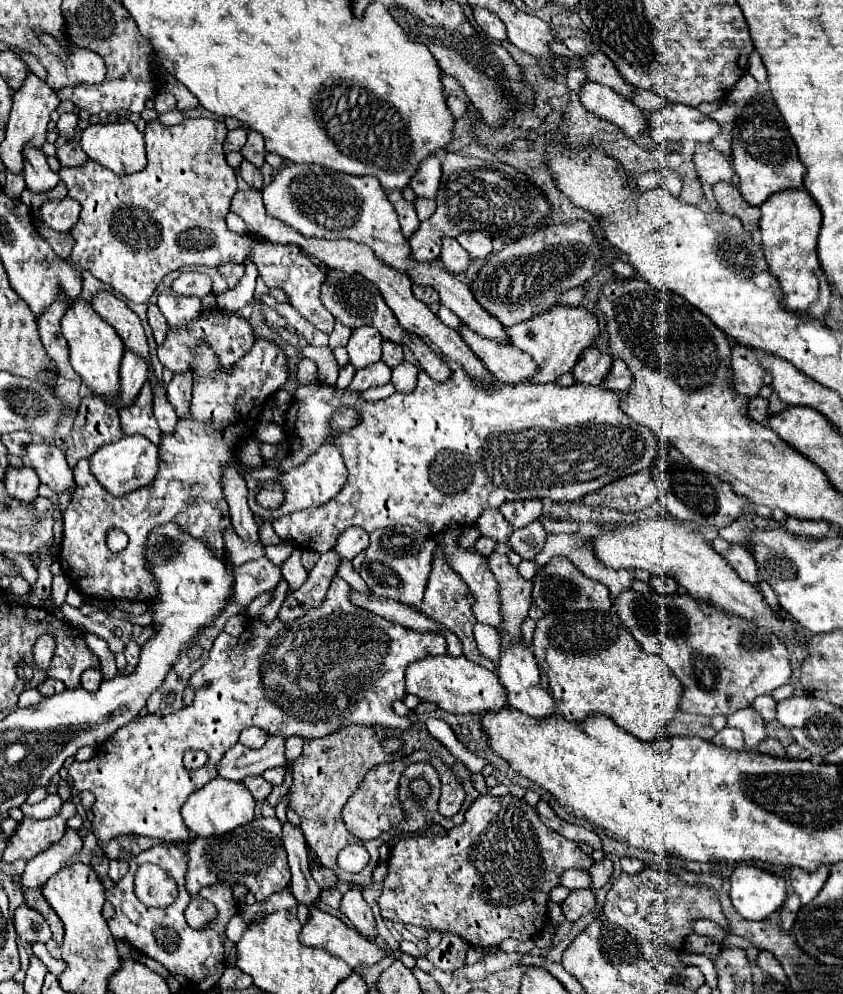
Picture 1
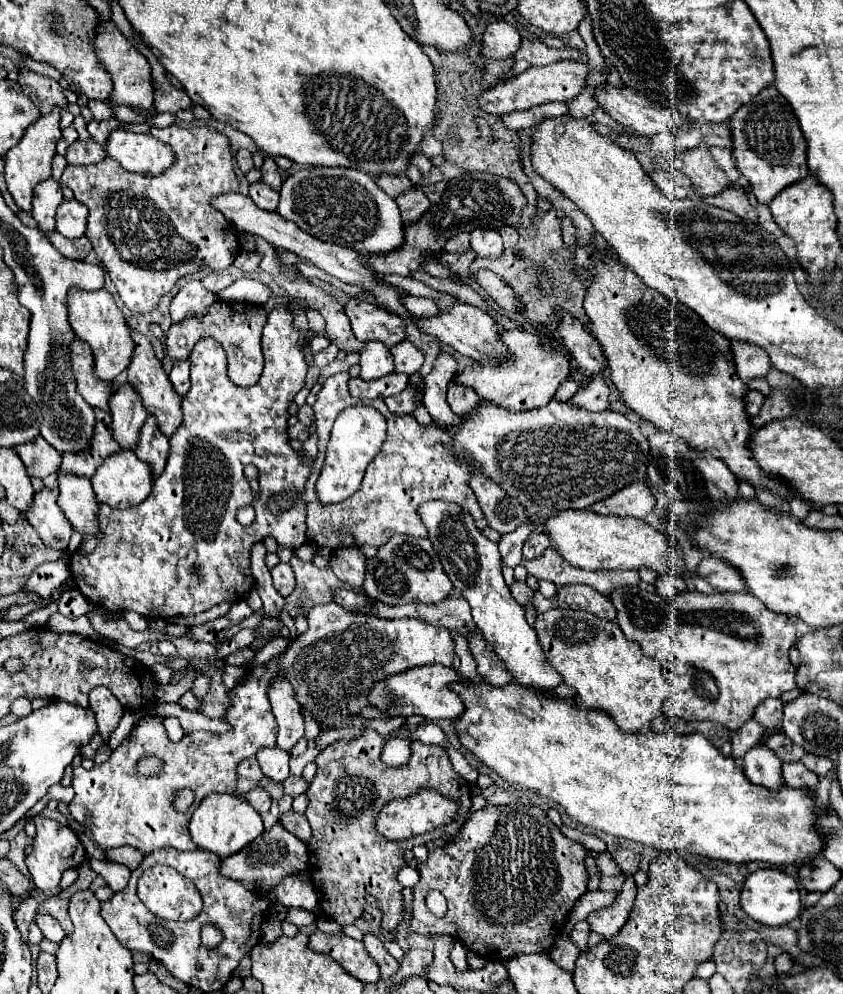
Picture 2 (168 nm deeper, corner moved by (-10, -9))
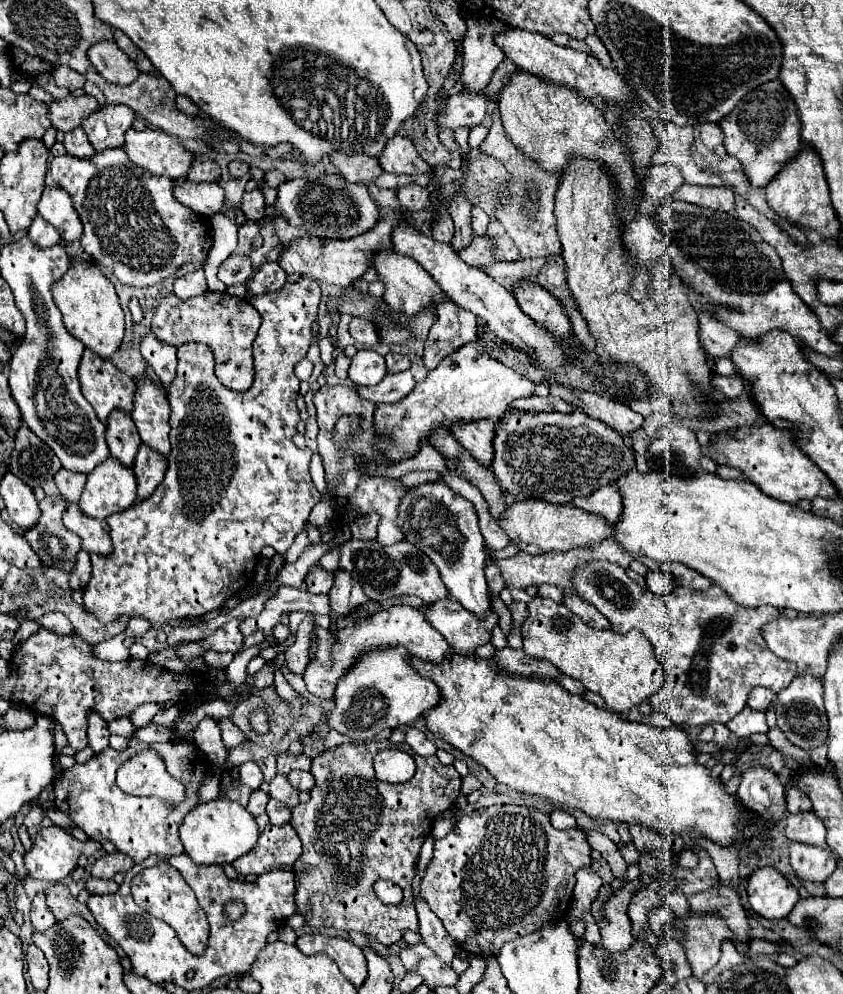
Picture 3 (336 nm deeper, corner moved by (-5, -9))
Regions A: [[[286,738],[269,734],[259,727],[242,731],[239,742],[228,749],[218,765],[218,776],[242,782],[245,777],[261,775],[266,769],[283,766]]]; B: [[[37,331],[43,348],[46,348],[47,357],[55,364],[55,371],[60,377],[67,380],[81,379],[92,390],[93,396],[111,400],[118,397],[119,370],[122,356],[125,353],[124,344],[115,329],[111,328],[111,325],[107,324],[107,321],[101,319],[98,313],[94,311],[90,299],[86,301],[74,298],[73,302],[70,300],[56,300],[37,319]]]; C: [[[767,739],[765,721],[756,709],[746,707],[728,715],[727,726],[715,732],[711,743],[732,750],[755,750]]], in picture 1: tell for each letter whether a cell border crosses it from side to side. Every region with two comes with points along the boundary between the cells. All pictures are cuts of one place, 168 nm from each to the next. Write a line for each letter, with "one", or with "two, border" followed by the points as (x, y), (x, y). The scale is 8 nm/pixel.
A: two, border (268, 733), (265, 742), (259, 748), (249, 748), (238, 742)
B: two, border (71, 302), (61, 317), (60, 328), (68, 346), (70, 365), (81, 378)
C: two, border (727, 726), (738, 728), (742, 732), (745, 747)

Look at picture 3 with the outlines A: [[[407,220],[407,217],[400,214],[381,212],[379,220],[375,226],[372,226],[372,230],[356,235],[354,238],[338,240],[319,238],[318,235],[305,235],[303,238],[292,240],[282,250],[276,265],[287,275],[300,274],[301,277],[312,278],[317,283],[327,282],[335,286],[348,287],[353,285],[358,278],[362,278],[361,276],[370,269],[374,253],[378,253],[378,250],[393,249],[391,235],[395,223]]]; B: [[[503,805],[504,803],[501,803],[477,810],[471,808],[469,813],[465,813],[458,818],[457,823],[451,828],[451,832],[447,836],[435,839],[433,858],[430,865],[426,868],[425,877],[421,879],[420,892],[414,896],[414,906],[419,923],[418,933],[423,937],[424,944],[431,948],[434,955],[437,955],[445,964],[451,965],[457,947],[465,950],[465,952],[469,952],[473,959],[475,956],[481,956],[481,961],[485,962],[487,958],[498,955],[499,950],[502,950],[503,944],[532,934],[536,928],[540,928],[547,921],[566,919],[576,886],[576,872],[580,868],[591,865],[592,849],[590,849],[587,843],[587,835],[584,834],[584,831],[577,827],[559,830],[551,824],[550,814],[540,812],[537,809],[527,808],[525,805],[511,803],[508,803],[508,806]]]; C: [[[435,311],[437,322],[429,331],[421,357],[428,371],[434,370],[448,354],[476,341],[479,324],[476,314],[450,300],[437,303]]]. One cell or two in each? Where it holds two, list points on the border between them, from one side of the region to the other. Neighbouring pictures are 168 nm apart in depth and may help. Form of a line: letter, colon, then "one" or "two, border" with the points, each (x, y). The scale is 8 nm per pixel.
A: one
B: two, border (418, 894), (423, 898), (458, 946)
C: one

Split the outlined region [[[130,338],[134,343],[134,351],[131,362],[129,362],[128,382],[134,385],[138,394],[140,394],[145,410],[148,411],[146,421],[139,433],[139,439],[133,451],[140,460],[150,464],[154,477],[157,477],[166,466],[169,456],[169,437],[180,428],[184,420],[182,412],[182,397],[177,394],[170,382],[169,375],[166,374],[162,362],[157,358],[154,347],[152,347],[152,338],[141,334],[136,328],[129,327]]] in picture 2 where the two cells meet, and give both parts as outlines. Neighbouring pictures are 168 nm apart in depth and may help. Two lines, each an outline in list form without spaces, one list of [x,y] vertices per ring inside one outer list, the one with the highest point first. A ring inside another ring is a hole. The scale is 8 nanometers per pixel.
[[[129,327],[130,338],[134,343],[134,351],[132,354],[131,362],[129,362],[128,370],[128,382],[134,385],[138,394],[140,394],[142,402],[145,406],[145,410],[149,415],[153,415],[158,422],[160,431],[166,435],[166,437],[172,436],[180,428],[184,420],[182,412],[182,397],[177,394],[170,382],[169,375],[166,374],[162,362],[157,358],[154,347],[152,347],[152,338],[145,334],[141,334],[136,328]]]
[[[148,415],[141,426],[138,442],[133,449],[134,454],[150,464],[154,477],[157,477],[166,466],[169,448],[169,437],[160,431],[156,418]]]

